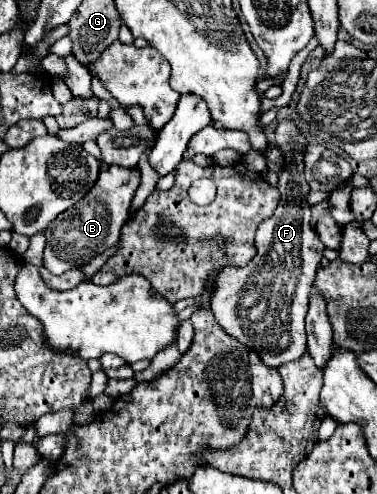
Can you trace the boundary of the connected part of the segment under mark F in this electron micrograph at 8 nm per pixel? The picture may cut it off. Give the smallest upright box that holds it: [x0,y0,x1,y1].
[212,120,324,368]

